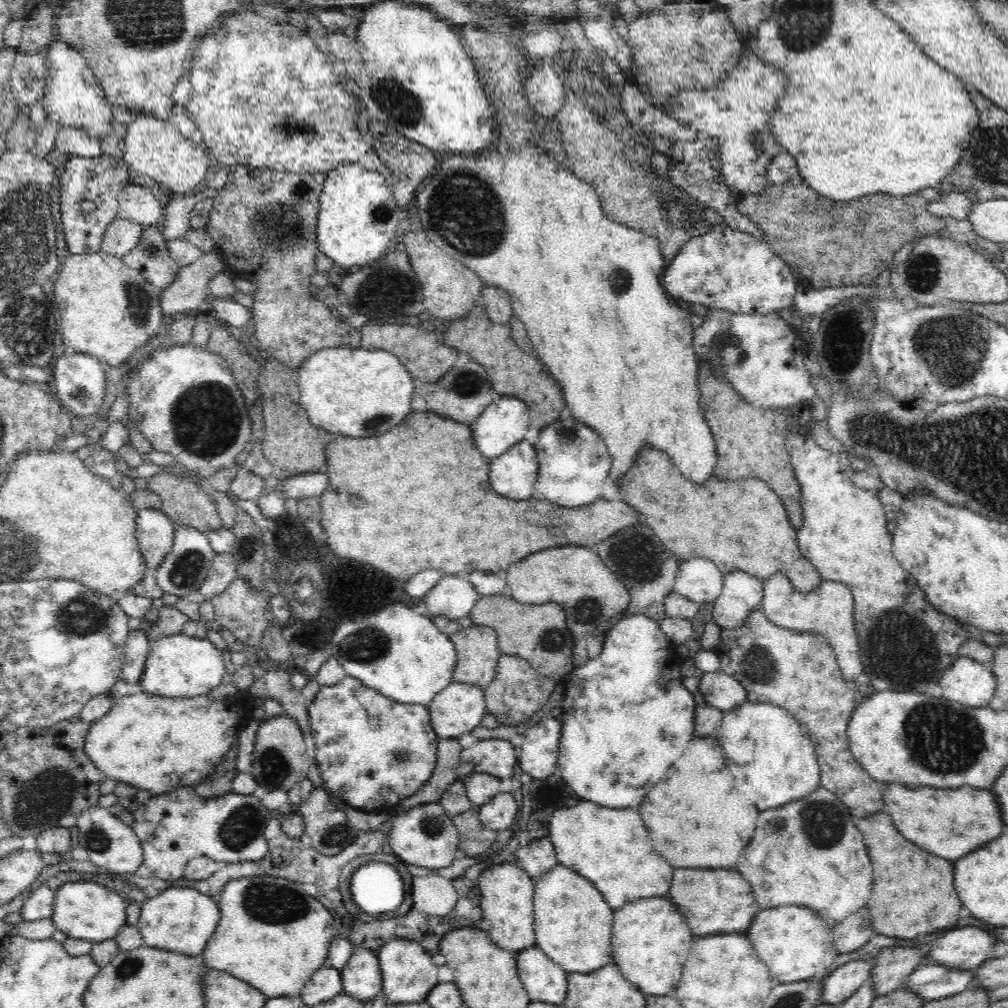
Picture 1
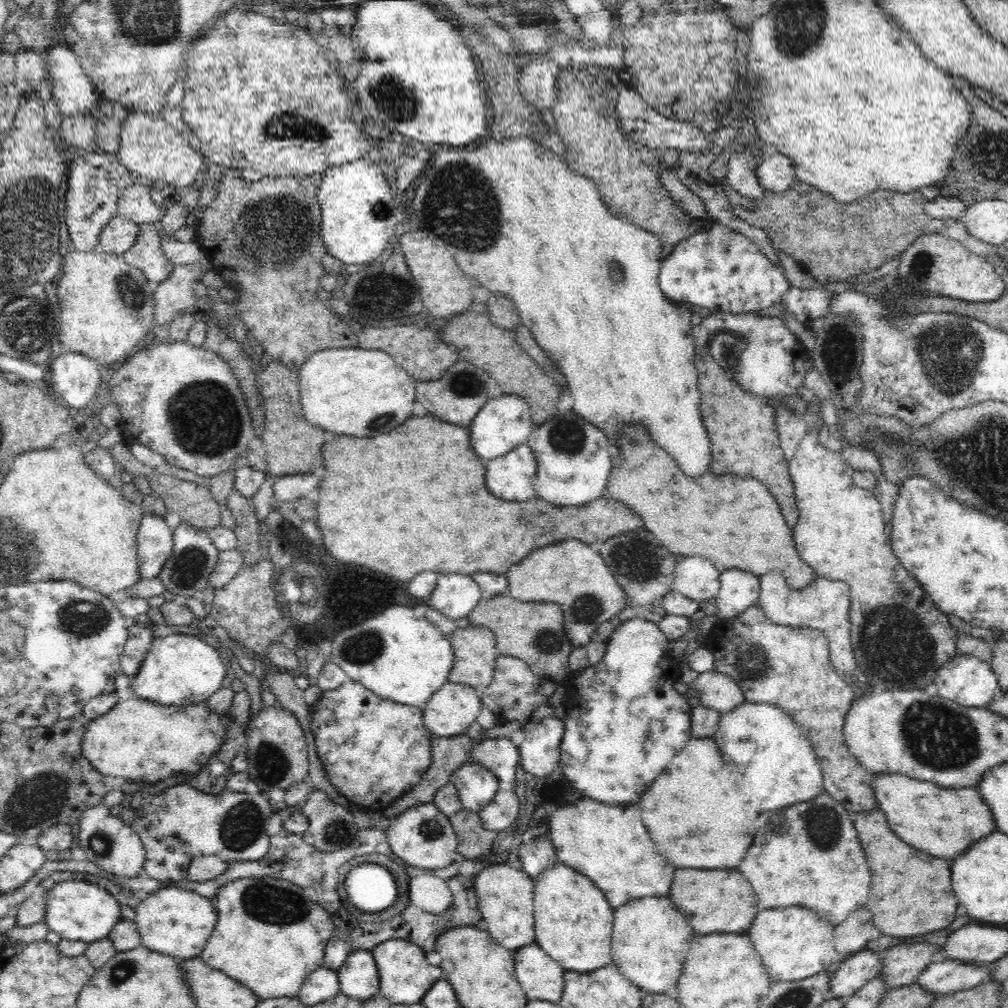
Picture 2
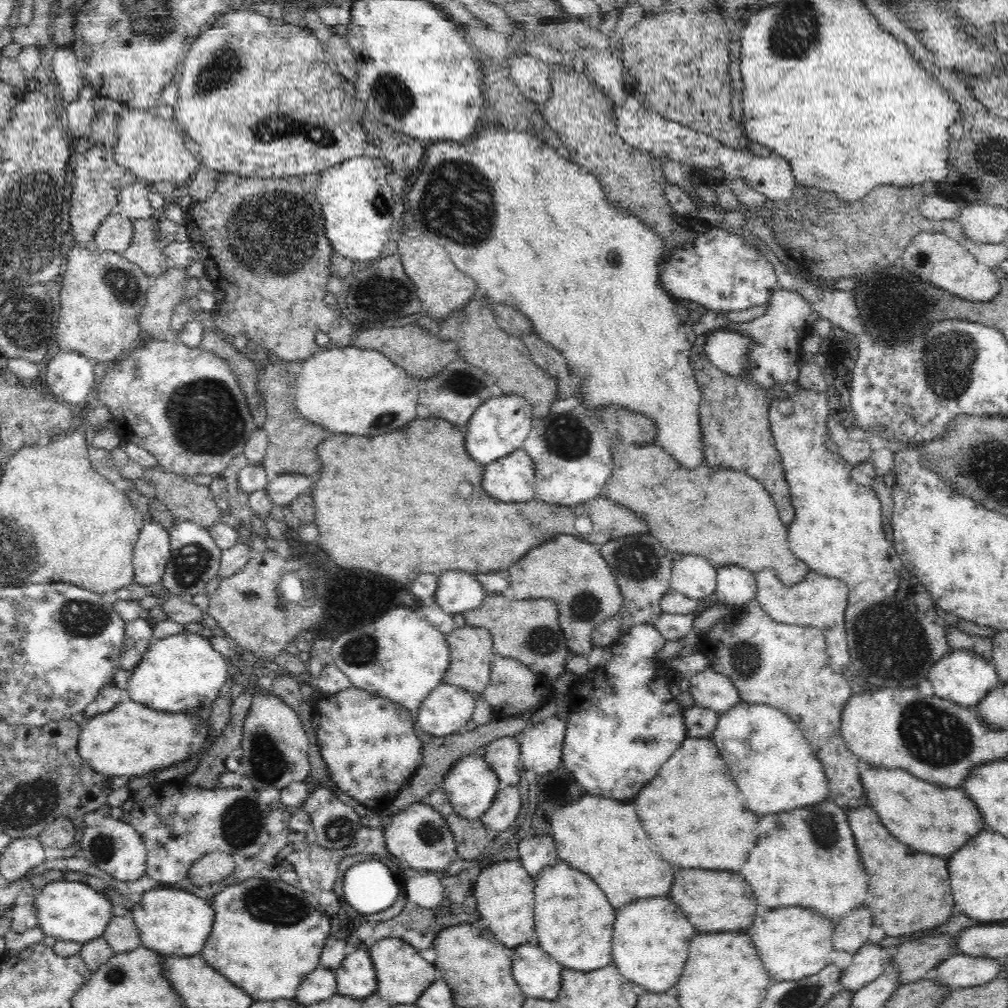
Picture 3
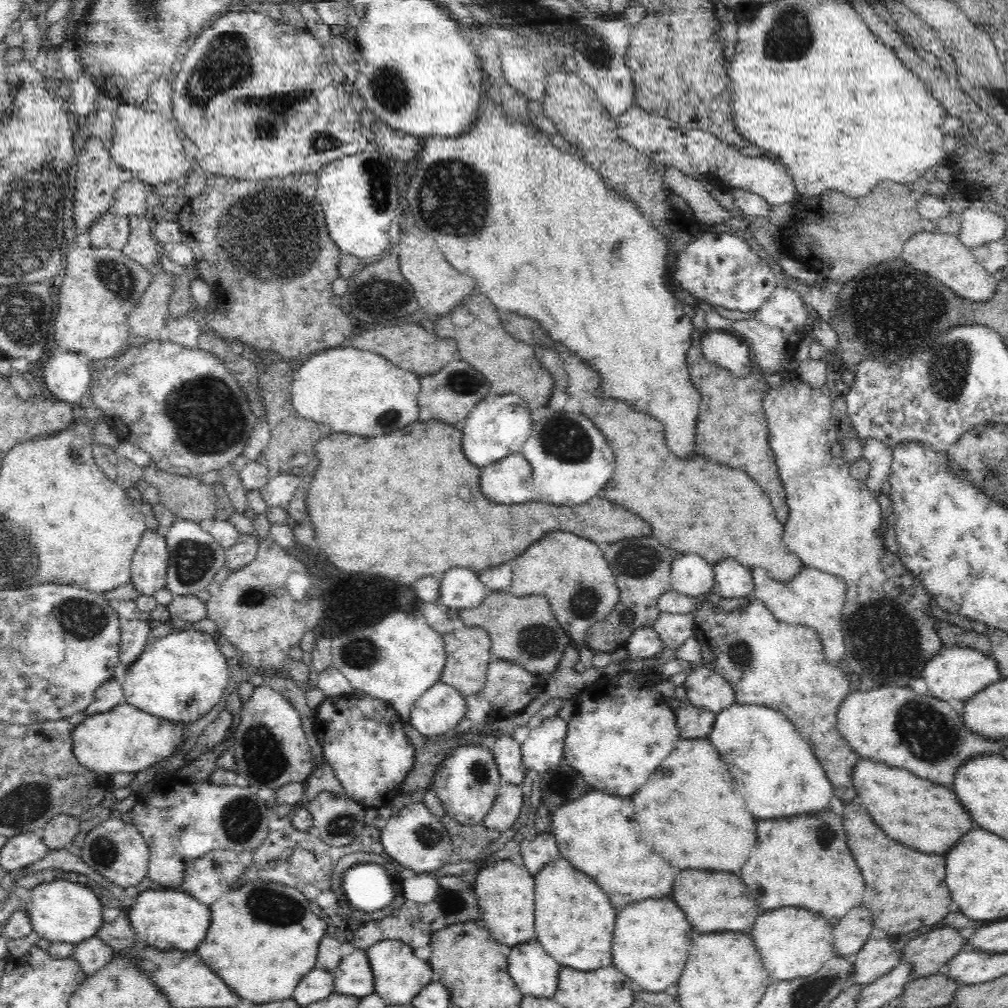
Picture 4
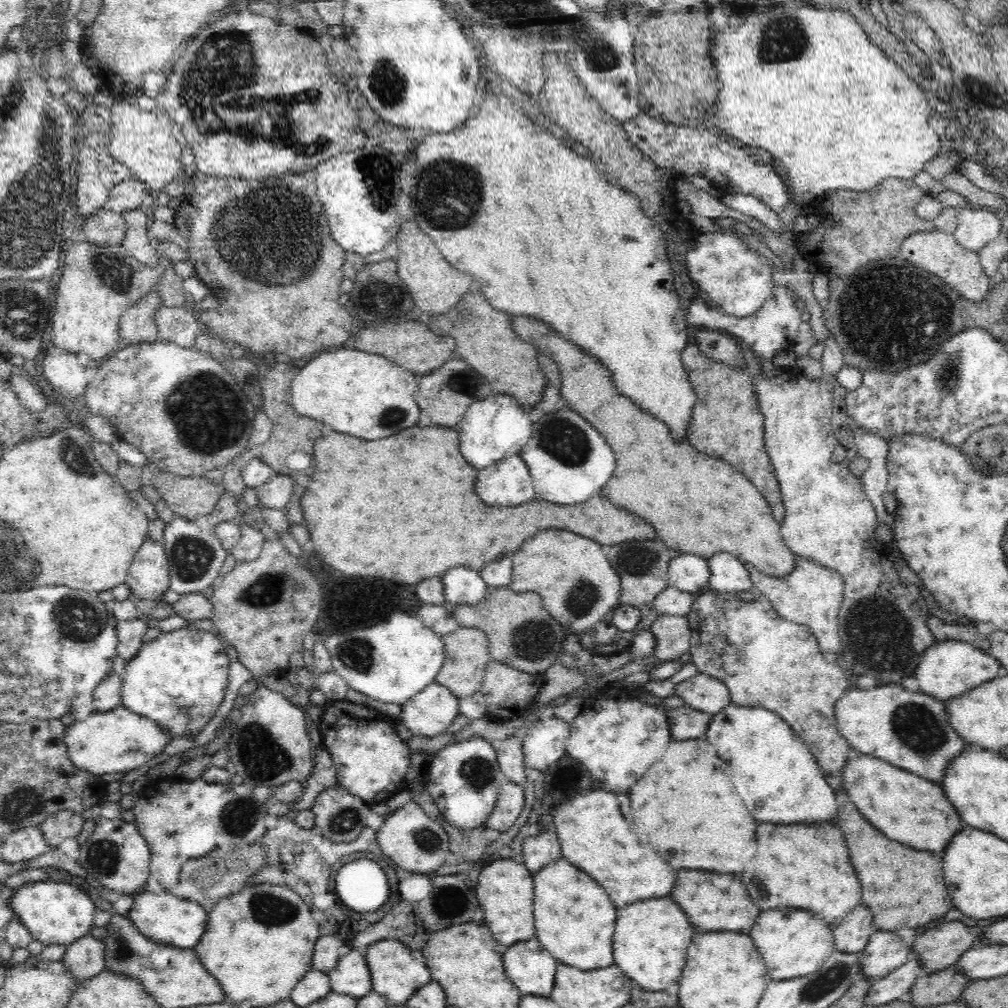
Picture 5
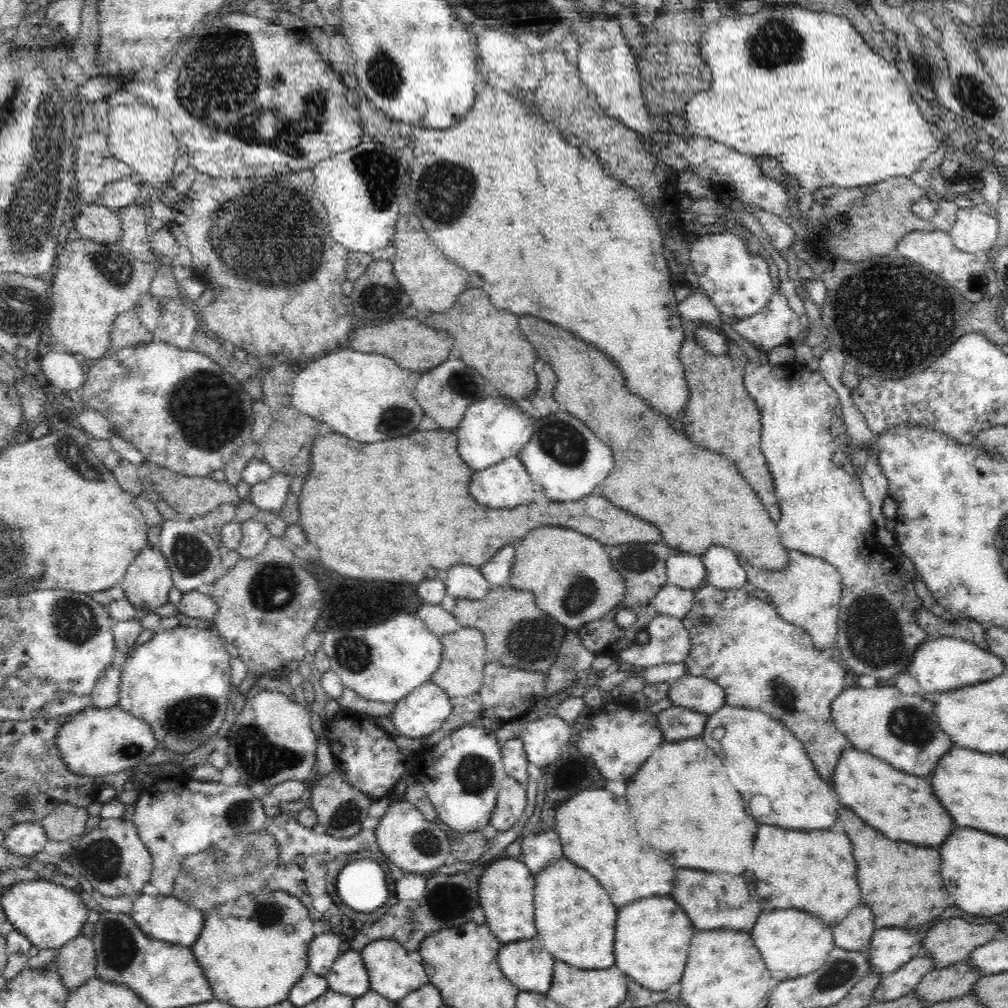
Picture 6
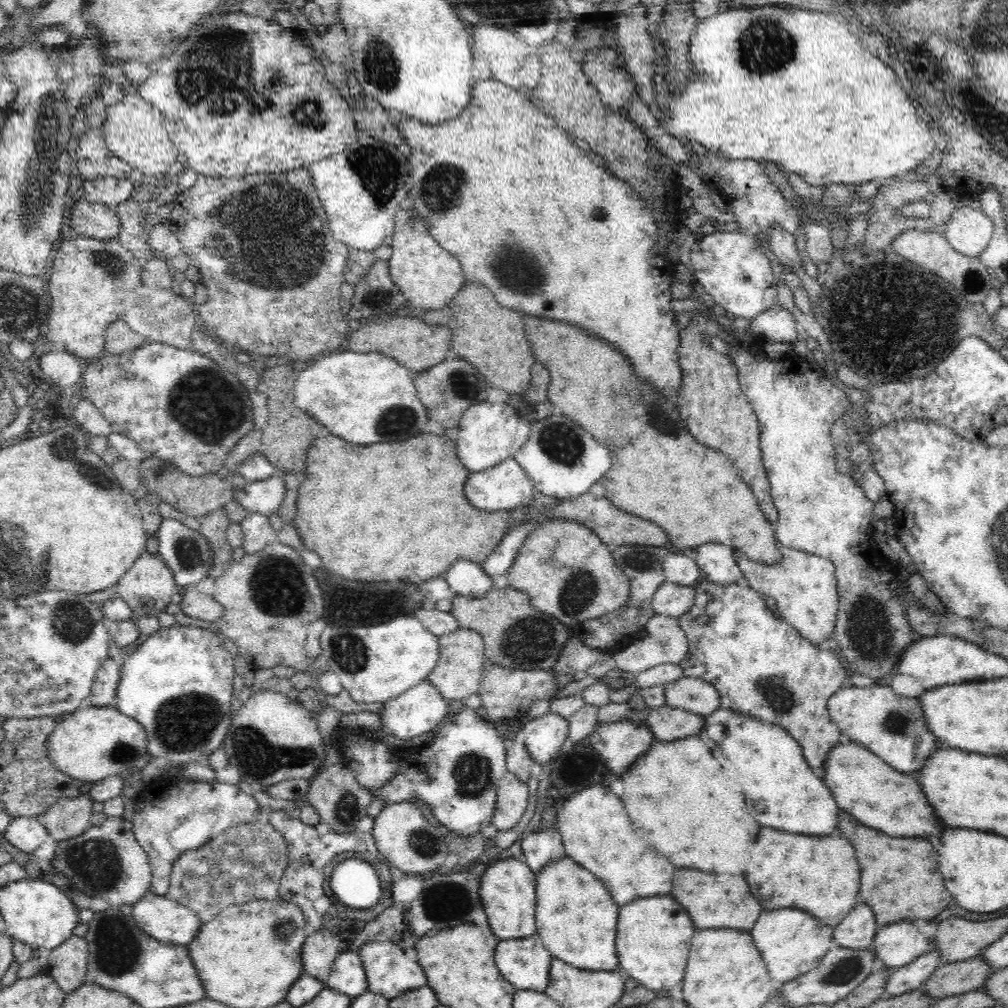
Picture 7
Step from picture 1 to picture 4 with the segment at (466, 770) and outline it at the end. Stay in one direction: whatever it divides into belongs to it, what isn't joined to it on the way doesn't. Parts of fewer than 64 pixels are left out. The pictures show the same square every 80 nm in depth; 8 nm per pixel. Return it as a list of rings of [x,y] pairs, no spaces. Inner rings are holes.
[[[502,734],[494,741],[491,751],[500,771],[501,782],[520,786],[525,778],[521,744]]]

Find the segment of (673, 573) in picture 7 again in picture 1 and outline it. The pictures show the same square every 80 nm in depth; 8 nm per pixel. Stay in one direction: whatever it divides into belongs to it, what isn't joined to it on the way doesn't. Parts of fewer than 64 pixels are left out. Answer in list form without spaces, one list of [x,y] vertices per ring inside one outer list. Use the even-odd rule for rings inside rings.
[[[692,558],[681,561],[675,578],[673,593],[680,594],[699,605],[717,601],[722,594],[724,573],[712,560]]]

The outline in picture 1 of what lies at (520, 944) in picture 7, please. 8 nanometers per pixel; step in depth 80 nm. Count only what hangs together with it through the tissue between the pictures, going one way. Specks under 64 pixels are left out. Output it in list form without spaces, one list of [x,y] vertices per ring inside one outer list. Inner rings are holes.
[[[526,948],[516,955],[517,971],[531,1002],[563,1005],[567,972],[558,968],[540,948]]]

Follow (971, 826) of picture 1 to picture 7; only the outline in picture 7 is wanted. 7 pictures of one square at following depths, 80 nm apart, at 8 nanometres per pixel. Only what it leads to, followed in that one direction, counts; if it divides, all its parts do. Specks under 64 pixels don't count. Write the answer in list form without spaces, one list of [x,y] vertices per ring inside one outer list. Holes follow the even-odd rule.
[[[844,738],[828,751],[822,779],[839,809],[842,808],[867,827],[890,836],[930,836],[934,828],[944,830],[912,774],[898,772],[854,741]]]

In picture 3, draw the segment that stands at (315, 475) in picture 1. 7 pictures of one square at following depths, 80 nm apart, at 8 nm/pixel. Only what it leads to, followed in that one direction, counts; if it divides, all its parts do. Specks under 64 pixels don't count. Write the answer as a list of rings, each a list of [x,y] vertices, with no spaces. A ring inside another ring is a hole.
[[[281,474],[269,481],[265,492],[267,492],[272,505],[288,506],[296,496],[302,493],[309,494],[314,482],[316,479],[304,475]]]

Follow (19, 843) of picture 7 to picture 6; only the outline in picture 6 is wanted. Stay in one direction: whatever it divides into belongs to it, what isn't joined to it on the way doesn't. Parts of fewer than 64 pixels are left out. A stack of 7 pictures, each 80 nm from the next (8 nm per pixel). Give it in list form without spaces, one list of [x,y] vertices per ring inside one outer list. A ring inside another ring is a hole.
[[[24,822],[5,833],[2,846],[16,856],[33,857],[42,852],[47,841],[46,831],[40,823]]]

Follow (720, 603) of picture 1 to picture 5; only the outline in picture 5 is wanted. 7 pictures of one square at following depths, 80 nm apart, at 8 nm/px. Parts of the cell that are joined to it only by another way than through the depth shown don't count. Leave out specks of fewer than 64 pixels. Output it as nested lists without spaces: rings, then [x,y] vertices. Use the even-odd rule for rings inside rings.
[[[716,552],[707,560],[711,572],[709,588],[720,593],[739,593],[754,589],[748,572],[736,556],[728,552]]]

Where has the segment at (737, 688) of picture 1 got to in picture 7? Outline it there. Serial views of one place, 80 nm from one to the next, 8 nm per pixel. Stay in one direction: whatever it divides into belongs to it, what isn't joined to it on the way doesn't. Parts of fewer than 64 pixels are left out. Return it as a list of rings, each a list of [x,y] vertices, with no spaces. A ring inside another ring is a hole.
[[[684,676],[665,685],[665,704],[703,717],[721,708],[717,688],[702,679]]]

